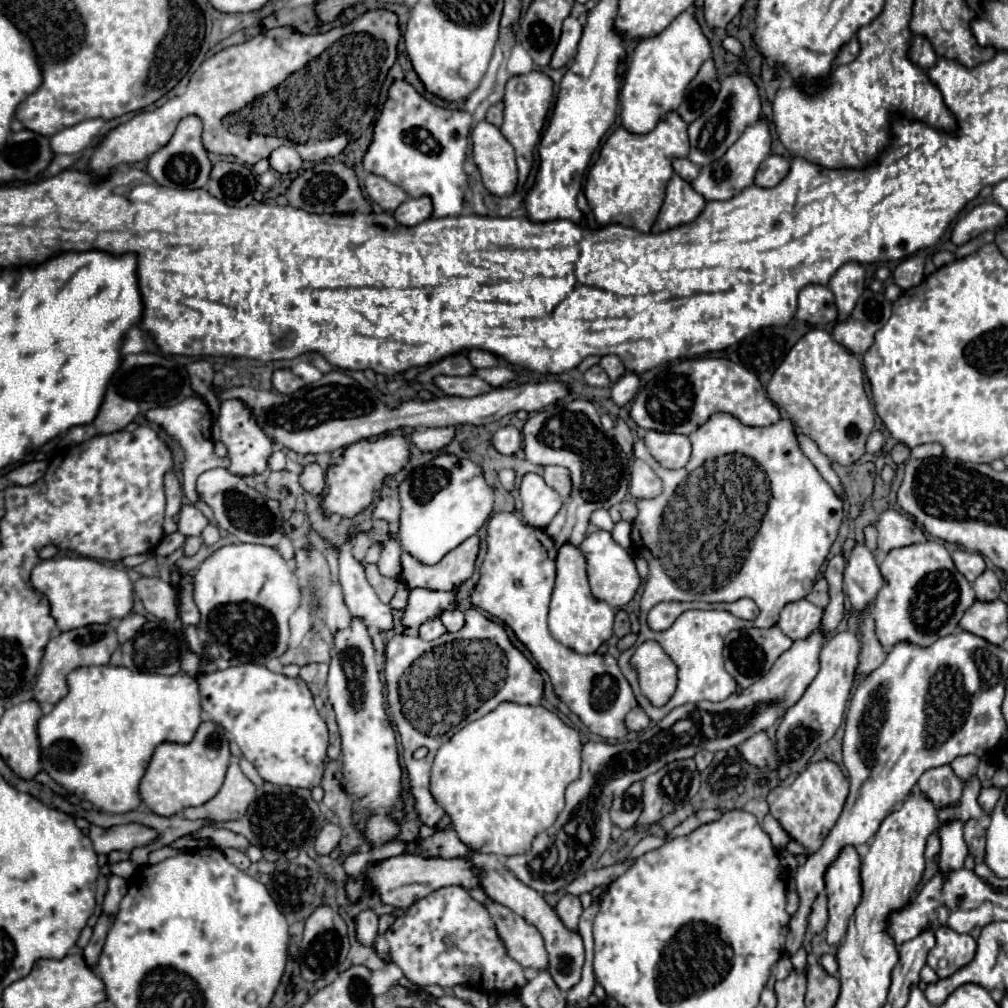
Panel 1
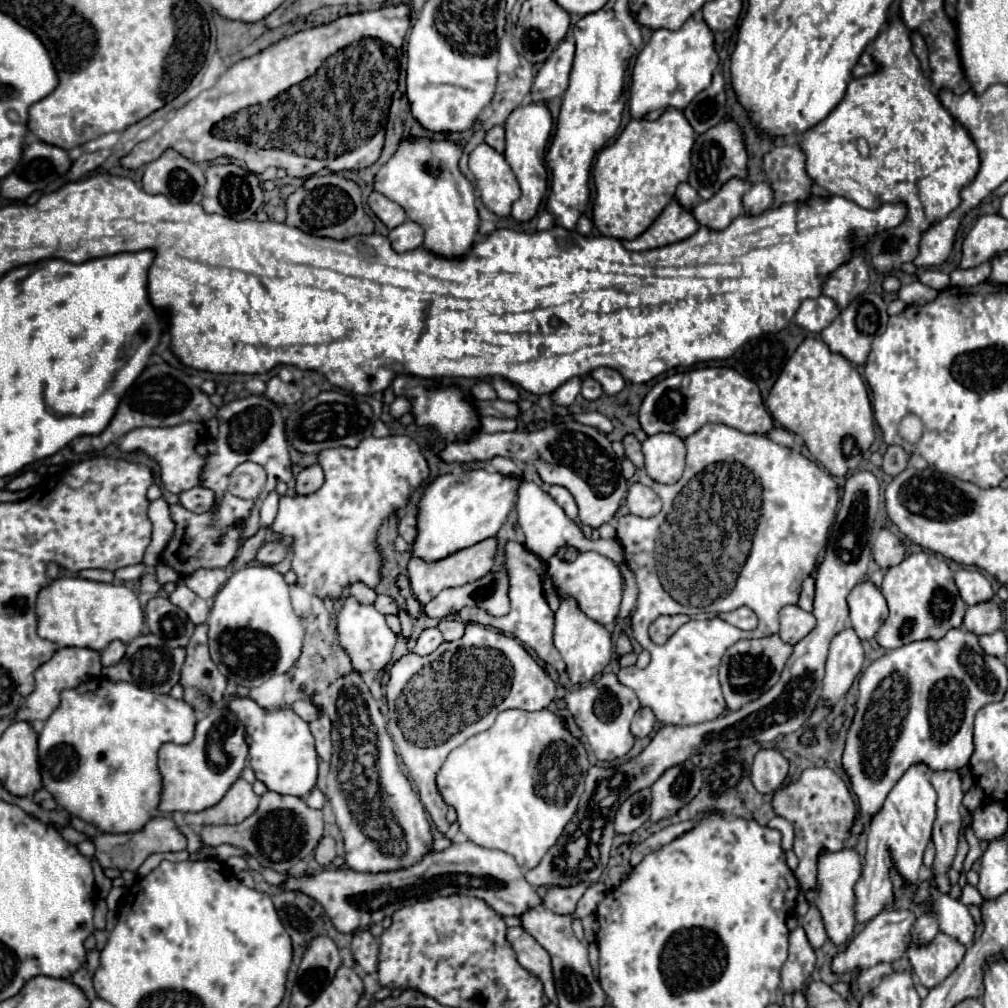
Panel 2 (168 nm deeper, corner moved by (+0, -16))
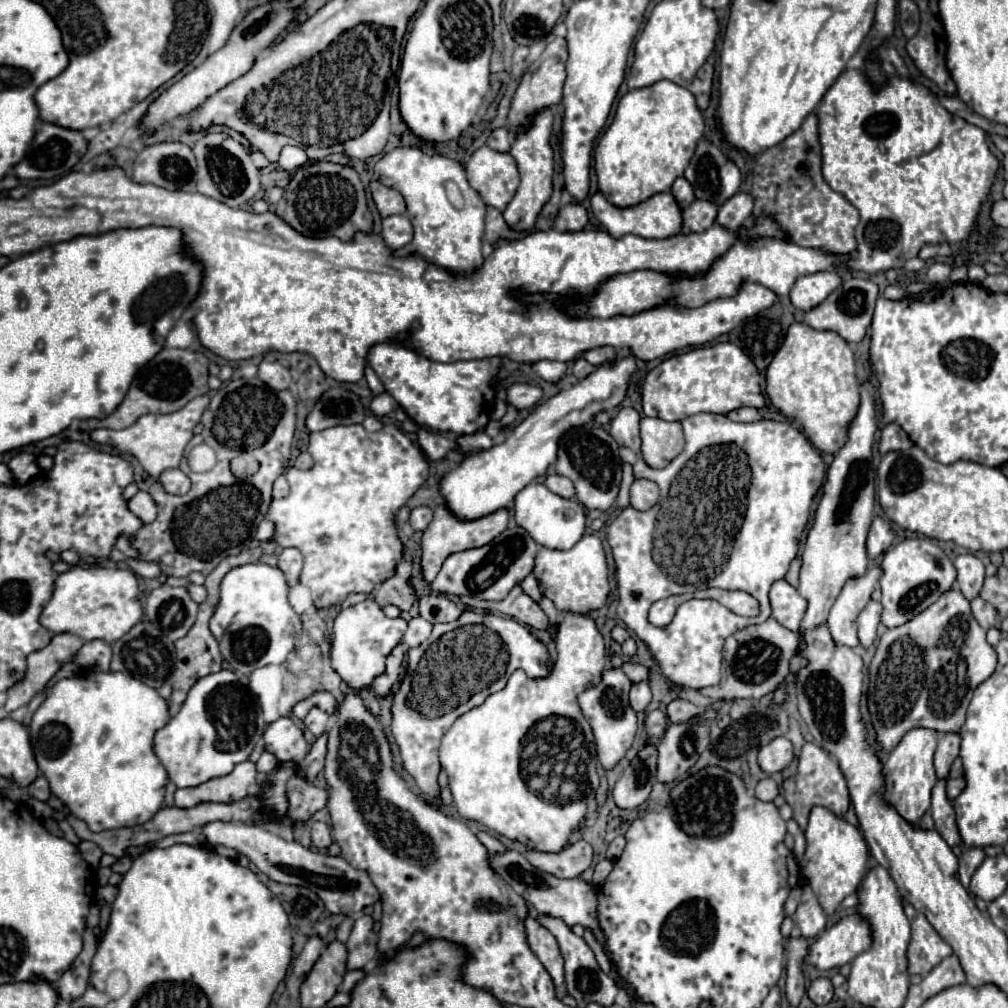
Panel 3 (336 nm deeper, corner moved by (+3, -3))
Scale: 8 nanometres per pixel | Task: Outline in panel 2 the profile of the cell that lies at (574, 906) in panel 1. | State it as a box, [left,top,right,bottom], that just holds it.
[544,884,586,916]

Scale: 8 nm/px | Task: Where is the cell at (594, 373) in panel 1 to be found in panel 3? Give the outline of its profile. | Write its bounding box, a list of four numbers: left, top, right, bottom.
[573,357,595,379]

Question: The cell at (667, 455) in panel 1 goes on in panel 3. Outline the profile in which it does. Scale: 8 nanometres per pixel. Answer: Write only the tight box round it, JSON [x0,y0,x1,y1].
[641,417,683,467]

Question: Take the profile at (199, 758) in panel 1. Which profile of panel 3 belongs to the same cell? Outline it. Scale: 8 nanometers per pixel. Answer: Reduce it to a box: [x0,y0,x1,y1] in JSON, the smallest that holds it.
[155,669,265,787]

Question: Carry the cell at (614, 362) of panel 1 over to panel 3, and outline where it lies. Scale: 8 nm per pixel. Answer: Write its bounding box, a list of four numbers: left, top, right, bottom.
[583,345,617,365]

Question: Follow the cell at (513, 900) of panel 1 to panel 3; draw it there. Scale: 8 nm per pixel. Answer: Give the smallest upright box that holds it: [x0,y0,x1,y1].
[539,915,617,1007]

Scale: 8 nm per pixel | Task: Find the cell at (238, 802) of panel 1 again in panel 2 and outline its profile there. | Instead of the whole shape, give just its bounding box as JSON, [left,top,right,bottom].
[184,778,258,826]

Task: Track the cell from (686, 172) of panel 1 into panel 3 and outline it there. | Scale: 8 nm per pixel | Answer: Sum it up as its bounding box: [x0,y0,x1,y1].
[671,177,695,209]

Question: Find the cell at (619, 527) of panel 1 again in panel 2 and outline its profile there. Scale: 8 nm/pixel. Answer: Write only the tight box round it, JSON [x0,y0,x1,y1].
[490,456,624,564]

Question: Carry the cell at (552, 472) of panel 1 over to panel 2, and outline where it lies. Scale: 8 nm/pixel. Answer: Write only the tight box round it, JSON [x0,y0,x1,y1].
[548,486,578,520]

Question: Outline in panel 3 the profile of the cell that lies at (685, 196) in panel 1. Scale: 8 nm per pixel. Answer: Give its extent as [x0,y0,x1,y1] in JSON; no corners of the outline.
[591,191,681,239]

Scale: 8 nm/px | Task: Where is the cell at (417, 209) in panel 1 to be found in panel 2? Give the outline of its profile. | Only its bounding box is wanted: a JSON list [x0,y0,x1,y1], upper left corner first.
[388,220,424,252]

